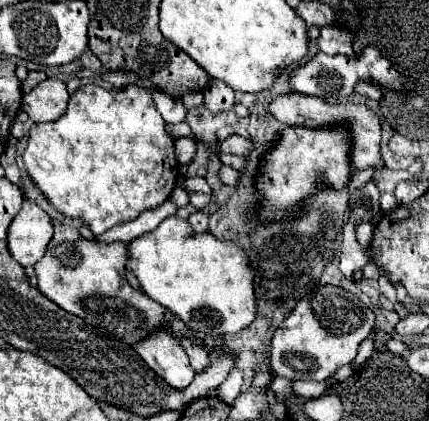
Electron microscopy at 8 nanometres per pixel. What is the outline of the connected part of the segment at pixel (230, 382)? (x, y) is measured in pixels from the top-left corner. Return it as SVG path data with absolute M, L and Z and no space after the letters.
M234 368L234 370L228 374L228 378L224 380L224 384L218 388L218 396L220 396L224 402L232 404L232 402L236 400L236 396L240 394L240 390L242 390L242 370L240 370L240 368Z

